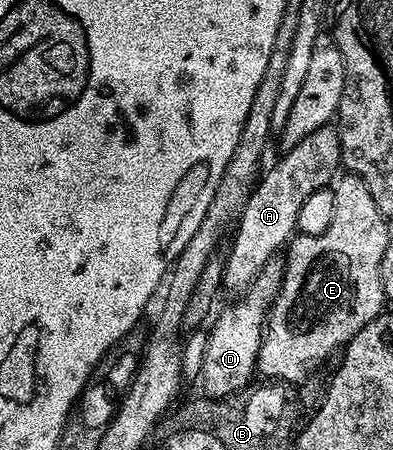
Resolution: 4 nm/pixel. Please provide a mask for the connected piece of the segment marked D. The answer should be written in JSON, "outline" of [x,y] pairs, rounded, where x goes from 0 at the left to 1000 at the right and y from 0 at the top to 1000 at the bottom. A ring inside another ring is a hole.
{"outline":[[[695,573],[646,618],[646,627],[560,704],[537,713],[529,767],[519,780],[519,802],[506,842],[519,844],[517,878],[529,884],[567,884],[618,871],[644,851],[641,833],[654,833],[651,798],[672,758],[672,722],[682,709],[682,687],[707,653],[723,616],[723,578]]]}

